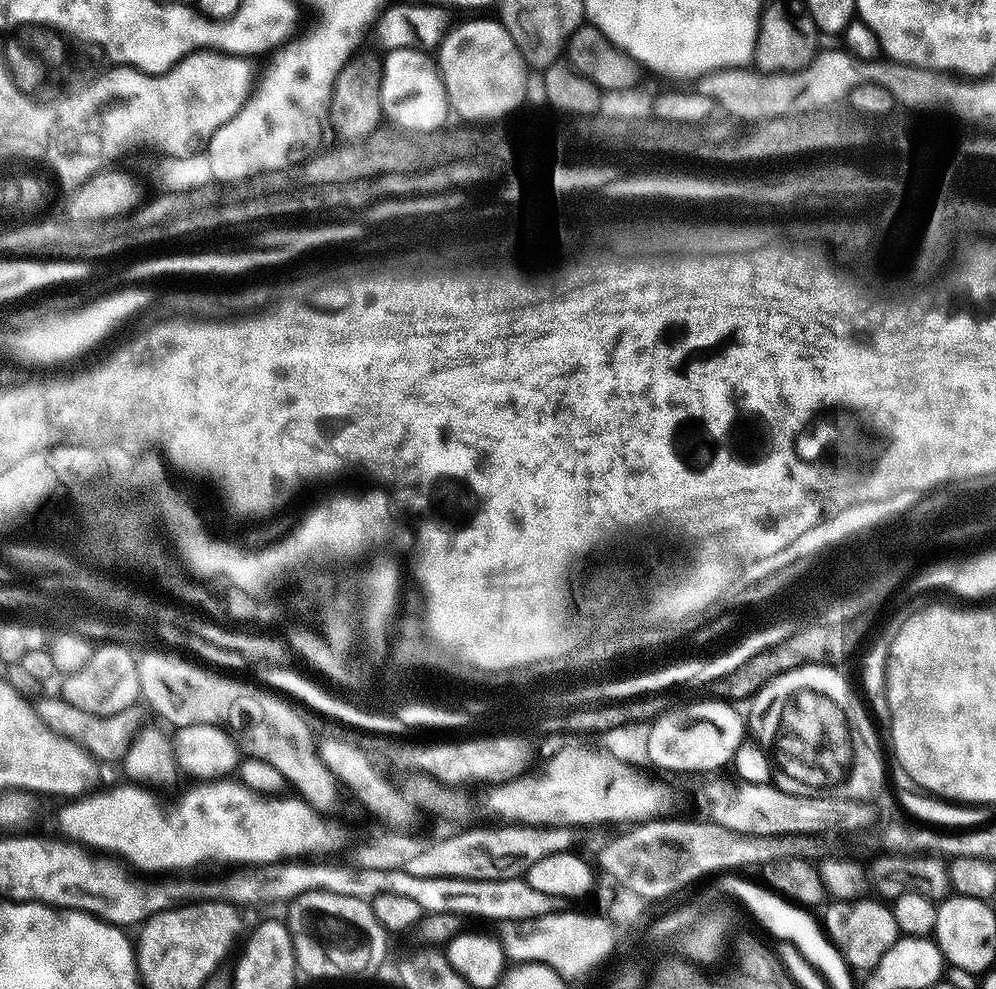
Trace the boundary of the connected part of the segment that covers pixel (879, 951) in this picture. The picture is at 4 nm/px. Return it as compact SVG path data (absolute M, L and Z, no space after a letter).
M868 899L837 900L829 903L830 906L825 910L824 918L822 917L824 932L852 970L872 969L878 958L882 958L882 954L886 954L886 950L890 950L890 946L894 946L894 942L902 935L898 930L898 922L894 922L891 907L879 899Z

